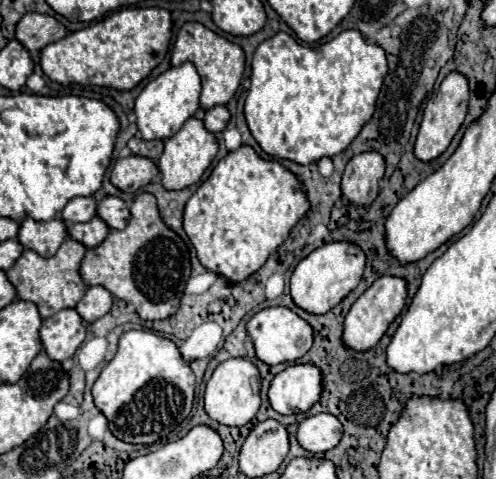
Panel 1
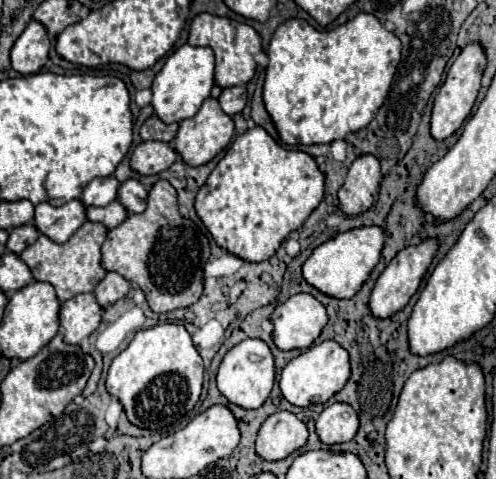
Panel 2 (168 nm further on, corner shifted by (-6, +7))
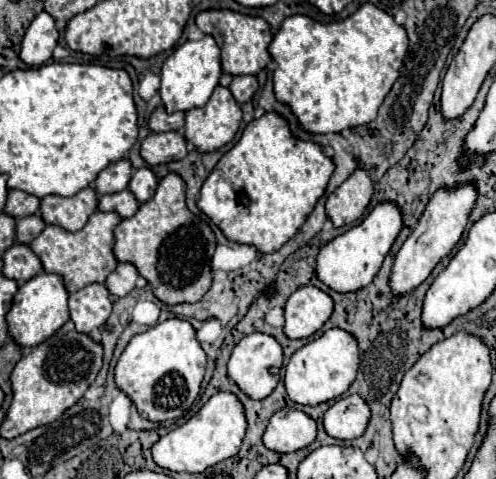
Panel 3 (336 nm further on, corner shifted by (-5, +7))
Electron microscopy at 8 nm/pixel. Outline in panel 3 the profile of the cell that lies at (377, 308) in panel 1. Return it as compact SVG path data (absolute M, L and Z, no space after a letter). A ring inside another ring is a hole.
M461 186L461 188L445 190L445 192L435 192L435 196L429 200L417 228L403 242L401 250L395 256L391 276L389 276L389 288L395 296L405 296L405 294L413 292L421 282L425 282L425 278L431 274L431 270L437 266L437 262L453 250L453 246L459 242L459 238L465 230L467 216L475 204L475 198L477 198L477 192L473 186Z

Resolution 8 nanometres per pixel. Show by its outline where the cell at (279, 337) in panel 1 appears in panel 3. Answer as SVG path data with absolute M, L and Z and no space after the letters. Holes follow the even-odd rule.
M301 286L285 304L285 336L291 340L309 338L329 320L333 300L315 286Z

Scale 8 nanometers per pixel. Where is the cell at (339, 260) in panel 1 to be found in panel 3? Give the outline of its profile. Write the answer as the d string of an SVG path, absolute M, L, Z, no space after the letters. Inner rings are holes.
M381 202L373 208L373 212L355 228L347 230L345 234L333 238L325 246L321 246L317 260L315 260L315 274L317 278L329 286L331 290L345 294L357 292L365 288L377 274L383 264L383 258L391 250L399 230L401 230L401 212L393 202Z

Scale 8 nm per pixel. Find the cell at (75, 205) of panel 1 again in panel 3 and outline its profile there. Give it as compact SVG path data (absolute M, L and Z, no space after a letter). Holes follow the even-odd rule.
M119 160L117 164L109 164L109 168L101 170L97 180L93 182L93 188L97 194L115 194L127 188L131 178L131 162Z

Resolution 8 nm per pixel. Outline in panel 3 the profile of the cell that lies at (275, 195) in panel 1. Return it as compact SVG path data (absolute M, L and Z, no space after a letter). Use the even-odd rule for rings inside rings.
M267 112L249 122L239 142L217 162L199 192L197 206L227 240L255 246L261 254L277 252L303 226L323 196L333 168L319 144L293 138L283 118Z

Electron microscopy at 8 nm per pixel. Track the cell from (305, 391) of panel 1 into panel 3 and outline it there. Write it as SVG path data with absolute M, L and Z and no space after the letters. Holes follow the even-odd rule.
M331 328L291 356L285 368L287 396L297 404L309 406L317 406L321 402L339 398L353 384L357 368L359 368L357 342L353 340L353 336L349 336L349 332L341 332L341 328Z

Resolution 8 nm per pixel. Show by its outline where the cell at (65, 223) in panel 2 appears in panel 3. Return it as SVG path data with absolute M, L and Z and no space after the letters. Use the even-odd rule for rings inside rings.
M85 188L75 196L45 196L41 198L39 214L45 224L61 226L67 232L77 232L85 226L87 218L97 208L97 194L93 188Z

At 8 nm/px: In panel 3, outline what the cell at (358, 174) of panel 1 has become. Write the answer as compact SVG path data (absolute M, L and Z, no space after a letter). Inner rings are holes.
M355 170L333 194L327 198L327 216L339 228L343 224L353 224L361 218L369 200L373 196L373 180L367 170Z

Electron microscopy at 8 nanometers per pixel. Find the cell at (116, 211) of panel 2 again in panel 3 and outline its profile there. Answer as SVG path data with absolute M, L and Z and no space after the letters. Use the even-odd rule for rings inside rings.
M129 190L99 196L99 202L97 202L99 212L117 212L121 218L131 218L137 212L137 208L139 208L139 202Z

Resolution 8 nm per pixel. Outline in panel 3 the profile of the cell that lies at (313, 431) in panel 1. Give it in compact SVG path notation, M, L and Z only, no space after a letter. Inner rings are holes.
M359 396L339 398L323 416L325 432L337 440L359 438L369 422L369 406Z

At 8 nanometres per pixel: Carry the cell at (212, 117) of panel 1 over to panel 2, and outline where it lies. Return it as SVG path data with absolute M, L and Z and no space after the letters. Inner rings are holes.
M230 86L218 98L222 110L226 114L230 114L230 116L242 112L244 106L246 106L246 100L248 100L248 94L246 94L246 88L244 86Z

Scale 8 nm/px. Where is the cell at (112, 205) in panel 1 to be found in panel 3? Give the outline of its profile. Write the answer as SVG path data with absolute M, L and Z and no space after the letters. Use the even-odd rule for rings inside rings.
M139 168L133 172L129 180L129 190L135 194L139 204L147 202L153 196L155 188L157 188L157 178L149 168Z

